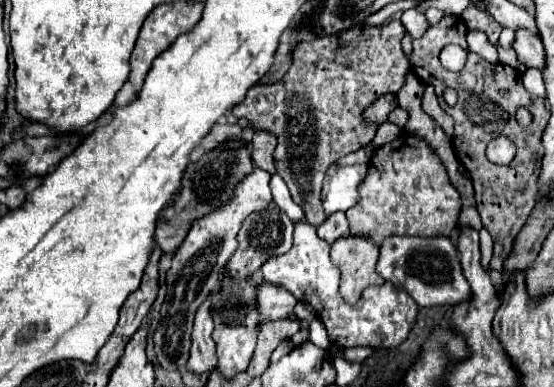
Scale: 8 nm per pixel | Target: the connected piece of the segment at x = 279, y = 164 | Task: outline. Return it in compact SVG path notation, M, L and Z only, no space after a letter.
M392 20L388 24L378 26L356 26L346 32L338 32L334 36L322 36L318 42L302 42L298 50L294 50L294 64L284 78L274 82L268 88L268 96L274 94L276 100L268 106L266 112L256 112L256 98L260 96L262 86L254 86L248 90L246 98L238 102L232 108L234 116L248 118L256 128L270 130L278 136L278 146L274 152L276 160L276 172L284 178L286 186L290 188L292 200L298 202L298 206L304 210L306 220L314 226L322 224L326 214L320 204L320 186L322 178L328 170L328 166L338 160L340 156L346 156L350 152L356 152L358 148L364 148L370 144L376 132L376 124L366 126L362 120L362 110L370 106L378 96L386 92L398 92L404 84L404 76L410 70L408 60L402 52L402 38L406 34L406 28L400 20Z

